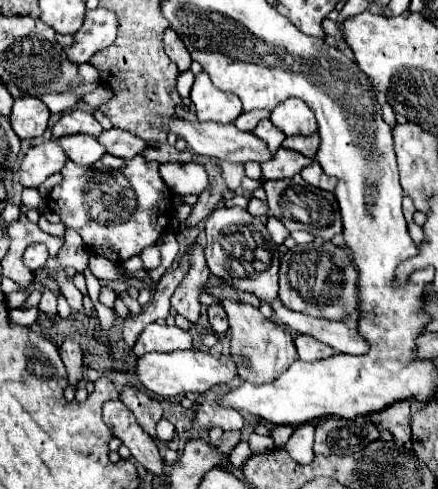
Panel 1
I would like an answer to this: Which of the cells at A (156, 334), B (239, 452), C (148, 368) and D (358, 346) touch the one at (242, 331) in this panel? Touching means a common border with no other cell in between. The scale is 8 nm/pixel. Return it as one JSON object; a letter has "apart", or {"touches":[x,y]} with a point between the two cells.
{"A":"apart","B":"apart","C":{"touches":[236,363]},"D":{"touches":[283,325]}}

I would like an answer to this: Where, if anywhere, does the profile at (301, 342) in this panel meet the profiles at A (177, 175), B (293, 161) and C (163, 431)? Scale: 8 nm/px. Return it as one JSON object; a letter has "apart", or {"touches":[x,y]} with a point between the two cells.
{"A":"apart","B":"apart","C":"apart"}

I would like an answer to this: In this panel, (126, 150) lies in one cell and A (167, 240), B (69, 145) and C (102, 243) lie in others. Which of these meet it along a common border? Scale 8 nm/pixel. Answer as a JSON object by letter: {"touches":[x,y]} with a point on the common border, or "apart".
{"A":"apart","B":{"touches":[102,144]},"C":{"touches":[123,158]}}

